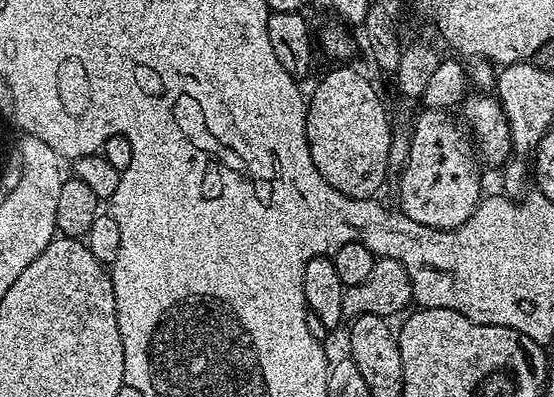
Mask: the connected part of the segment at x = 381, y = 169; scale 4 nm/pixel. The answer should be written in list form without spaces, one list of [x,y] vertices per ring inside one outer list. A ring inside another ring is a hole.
[[[352,64],[337,65],[337,70],[324,74],[320,83],[307,95],[306,140],[310,148],[310,160],[318,168],[322,181],[330,188],[338,188],[347,198],[376,198],[384,182],[389,181],[388,157],[392,143],[392,122],[384,111],[380,94],[355,70]]]

